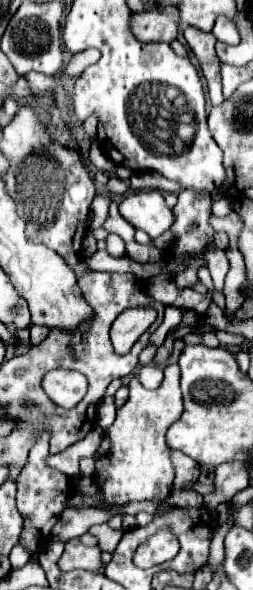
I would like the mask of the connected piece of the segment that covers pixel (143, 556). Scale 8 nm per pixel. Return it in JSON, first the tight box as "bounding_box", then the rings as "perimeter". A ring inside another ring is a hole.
{"bounding_box":[134,530,180,568],"perimeter":[[[158,530],[154,536],[148,538],[148,542],[138,546],[134,554],[134,564],[138,568],[152,568],[172,560],[178,554],[178,550],[180,544],[172,530]]]}

